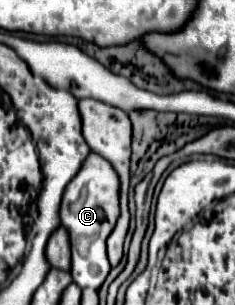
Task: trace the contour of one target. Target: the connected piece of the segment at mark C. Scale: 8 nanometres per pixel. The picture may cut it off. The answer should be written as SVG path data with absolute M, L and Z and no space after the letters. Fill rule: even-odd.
M90 152L82 162L82 168L66 186L60 218L70 230L72 242L72 278L80 288L94 286L100 288L110 272L110 262L106 258L106 238L114 230L120 216L120 180L112 164L96 152Z

